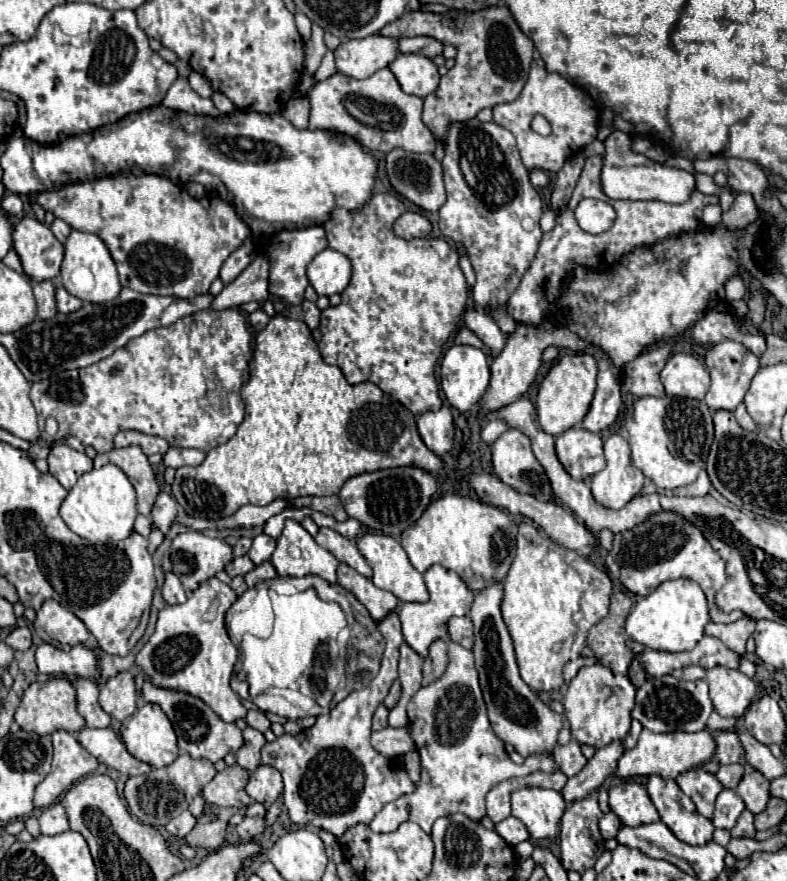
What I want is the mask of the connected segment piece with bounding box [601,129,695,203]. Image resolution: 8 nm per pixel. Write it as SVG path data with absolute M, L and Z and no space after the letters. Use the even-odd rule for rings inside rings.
M613 129L605 141L605 163L603 163L603 191L611 199L657 199L665 203L685 203L695 191L695 175L691 171L667 167L631 151L631 137L619 129Z

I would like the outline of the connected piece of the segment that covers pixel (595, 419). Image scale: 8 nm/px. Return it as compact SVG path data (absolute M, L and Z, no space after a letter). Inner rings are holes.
M615 365L599 371L597 377L597 391L591 403L587 417L583 419L583 427L593 433L601 433L609 429L621 411L621 385L619 385L619 369Z

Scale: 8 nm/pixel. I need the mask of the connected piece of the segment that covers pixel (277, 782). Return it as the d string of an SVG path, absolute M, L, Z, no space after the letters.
M259 765L257 771L251 773L247 783L247 795L263 805L271 805L283 793L283 779L277 769L269 765Z

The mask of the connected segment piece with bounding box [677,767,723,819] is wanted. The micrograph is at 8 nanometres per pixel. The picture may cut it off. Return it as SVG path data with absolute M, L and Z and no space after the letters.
M697 767L693 771L687 771L687 773L679 775L677 777L677 785L681 787L681 791L687 797L693 799L693 803L697 805L697 811L703 817L711 819L715 799L723 789L723 785L717 781L717 777L707 773L707 771L703 771L701 767Z

